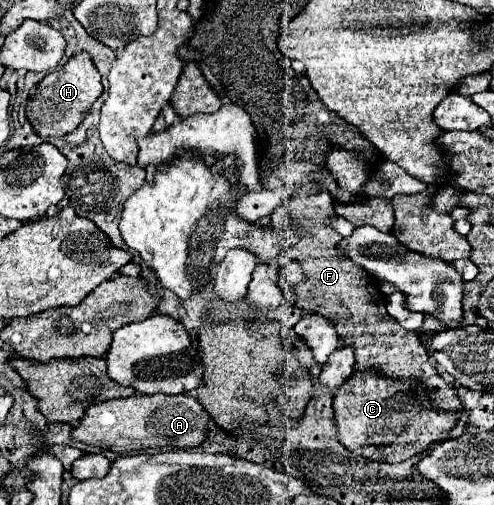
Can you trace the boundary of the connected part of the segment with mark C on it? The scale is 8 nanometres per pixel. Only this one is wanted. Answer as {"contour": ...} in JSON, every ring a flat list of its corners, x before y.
{"contour":[[356,370,336,392,334,412,338,418,338,438,364,458,382,462,404,462,424,452,432,442,450,432,460,418,460,410,442,410,432,402,434,392,416,380,396,380,376,370]]}

